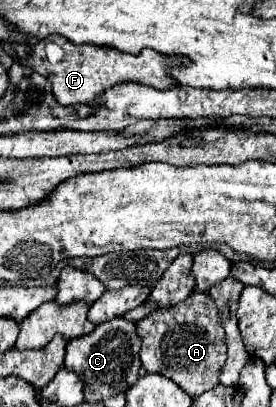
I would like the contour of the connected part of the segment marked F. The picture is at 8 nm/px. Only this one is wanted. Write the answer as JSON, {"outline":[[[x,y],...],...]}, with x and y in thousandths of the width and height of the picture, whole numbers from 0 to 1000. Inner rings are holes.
{"outline":[[[188,86],[181,101],[232,120],[232,145],[217,155],[181,155],[167,145],[167,130],[159,130],[167,101],[130,106],[101,130],[101,140],[65,145],[65,155],[159,184],[188,204],[188,229],[217,258],[275,258],[275,253],[333,258],[341,243],[377,219],[442,199],[486,199],[565,219],[601,219],[630,209],[630,199],[609,189],[616,150],[587,145],[587,135],[572,135],[565,125],[514,125],[514,135],[493,140],[493,135],[442,135],[442,125],[399,125],[399,115],[268,115],[261,106],[239,106],[239,96],[203,86]]]}

